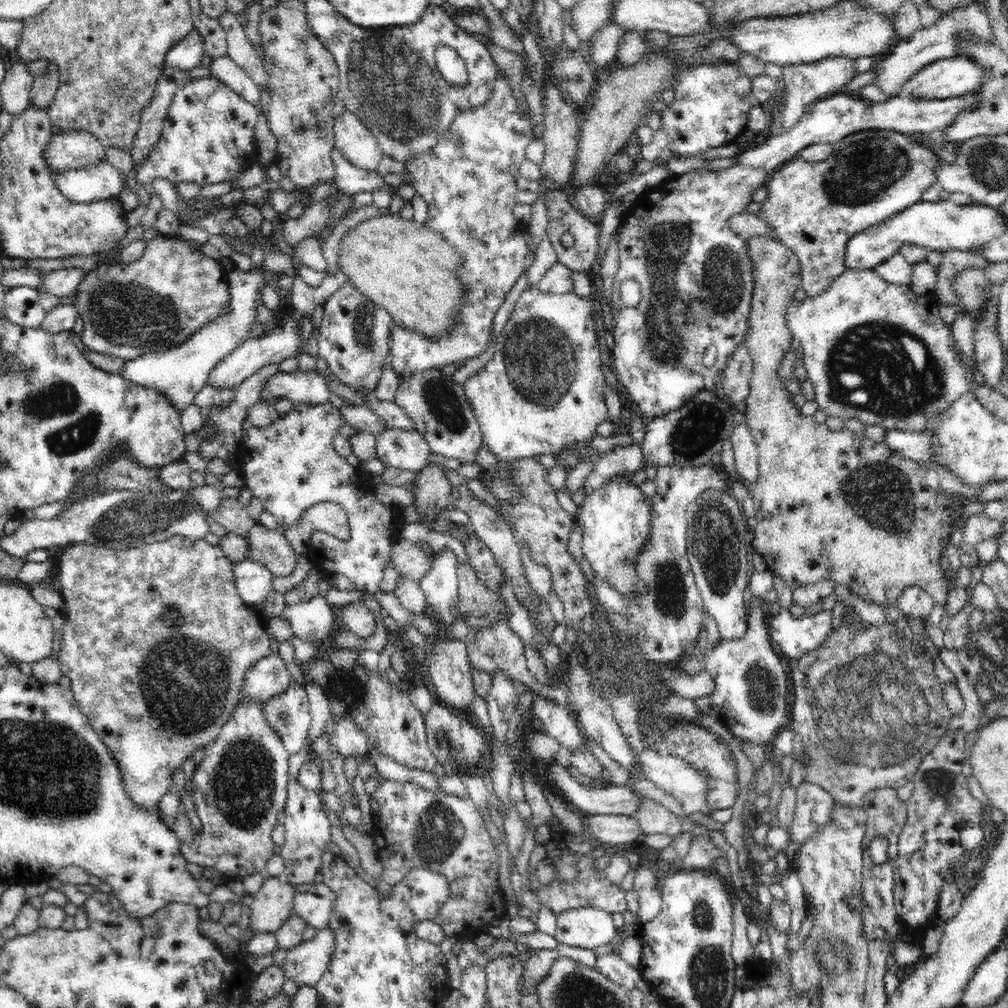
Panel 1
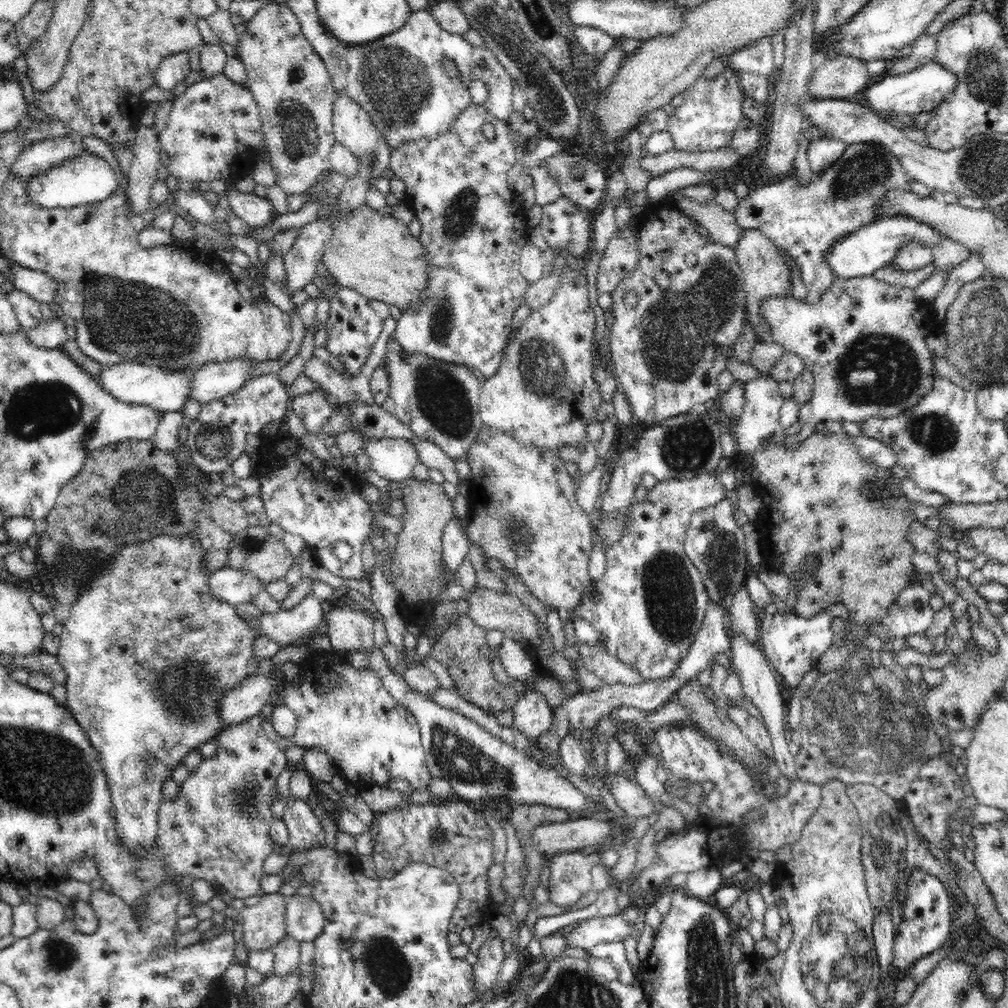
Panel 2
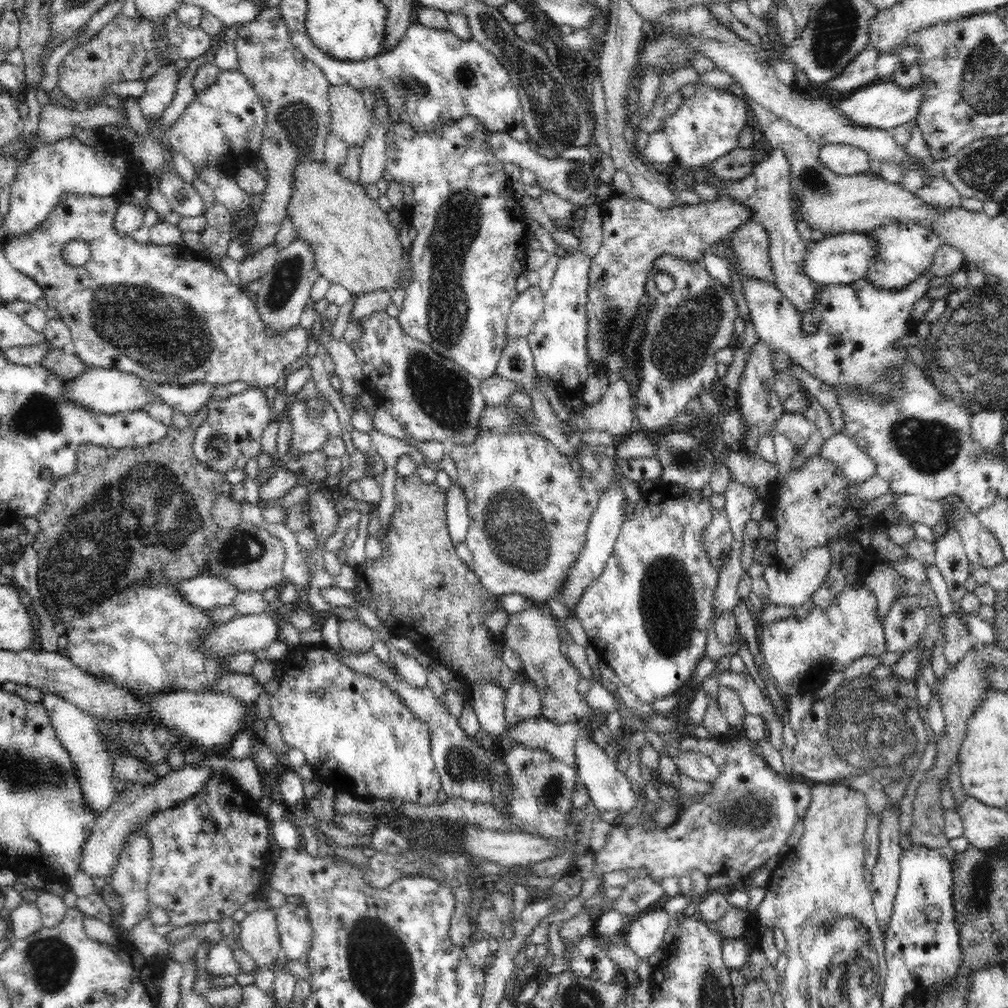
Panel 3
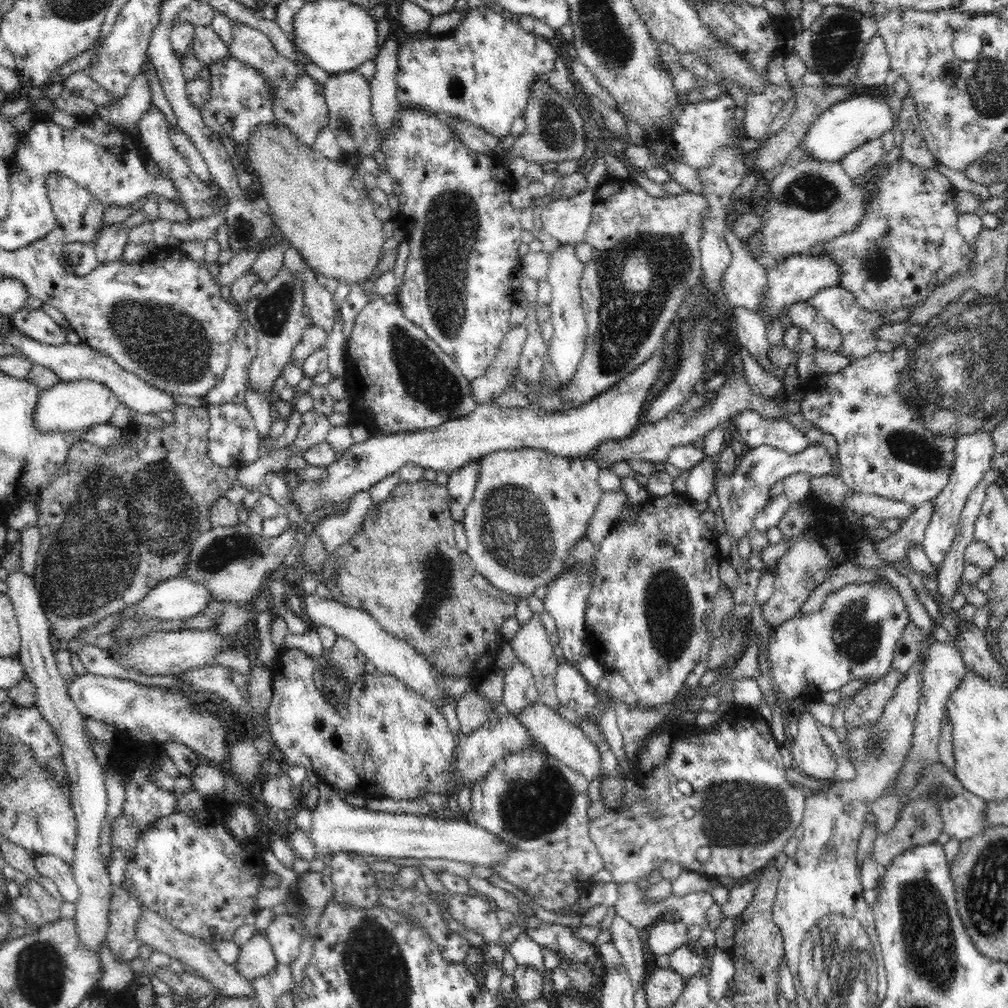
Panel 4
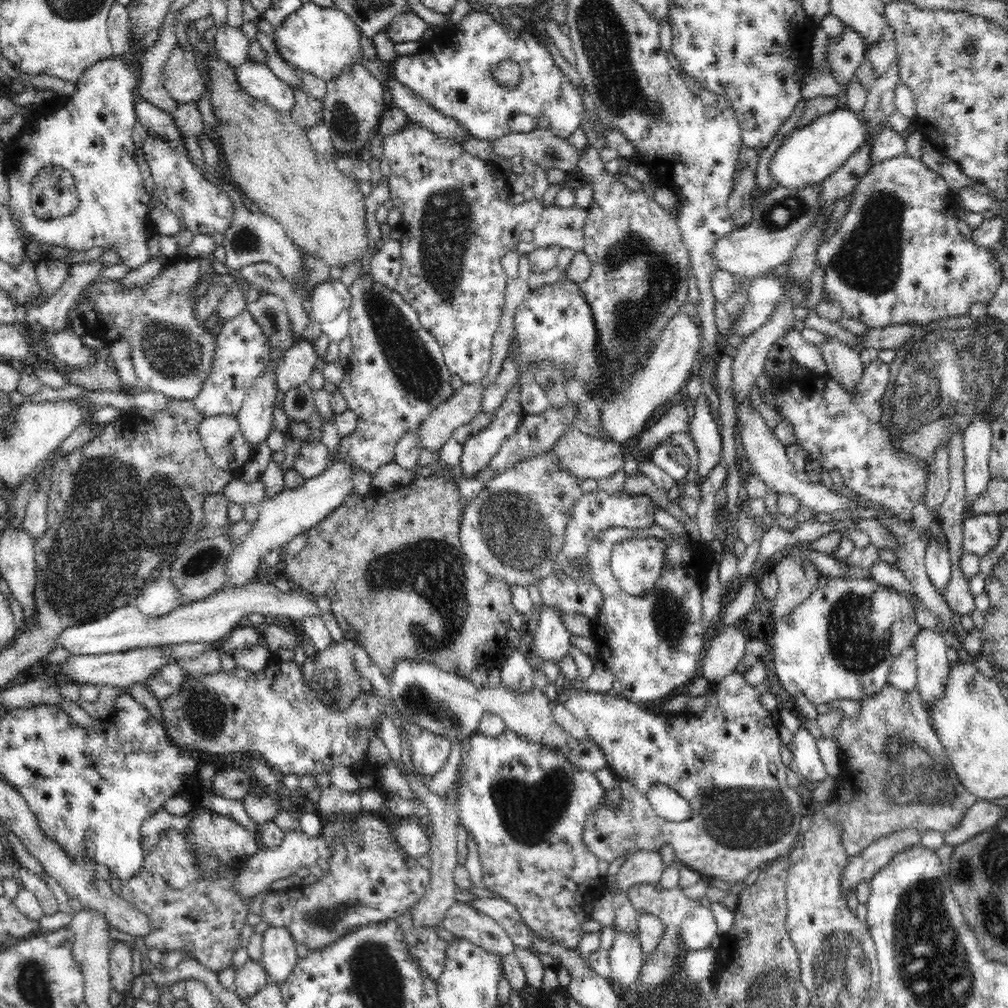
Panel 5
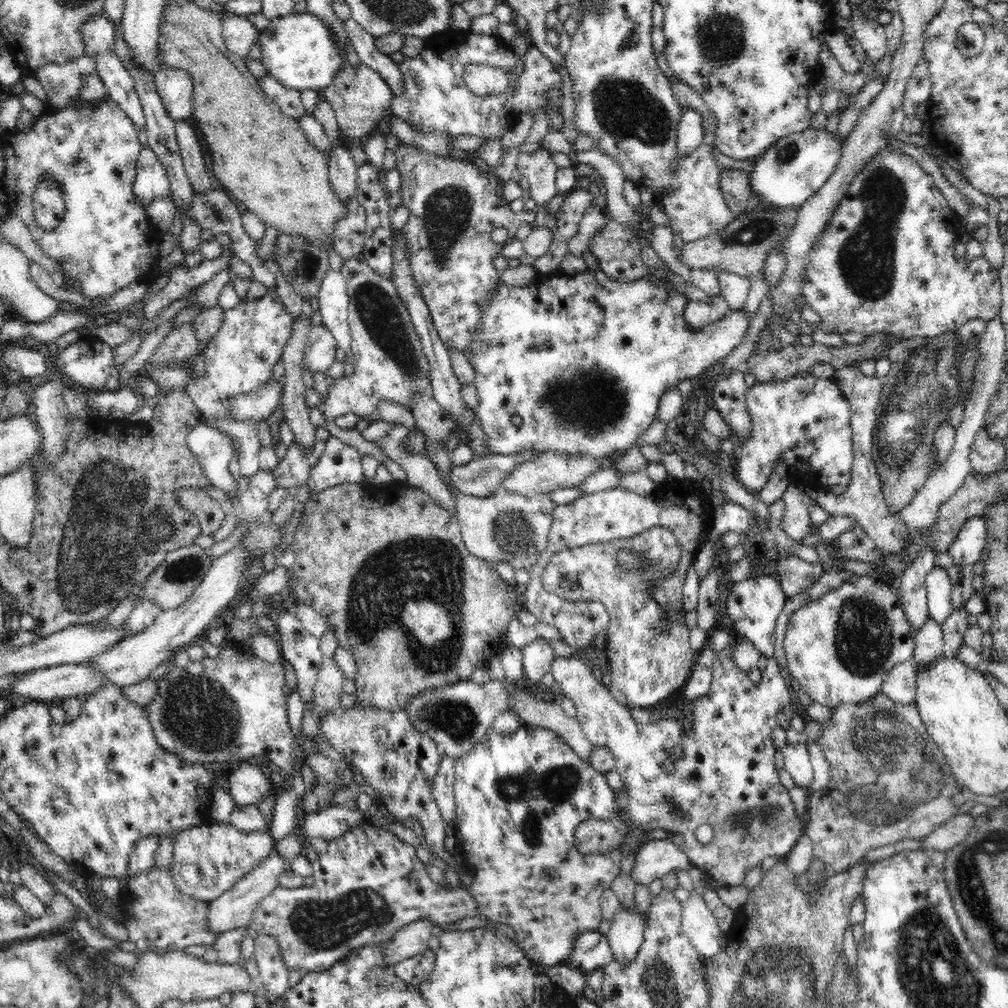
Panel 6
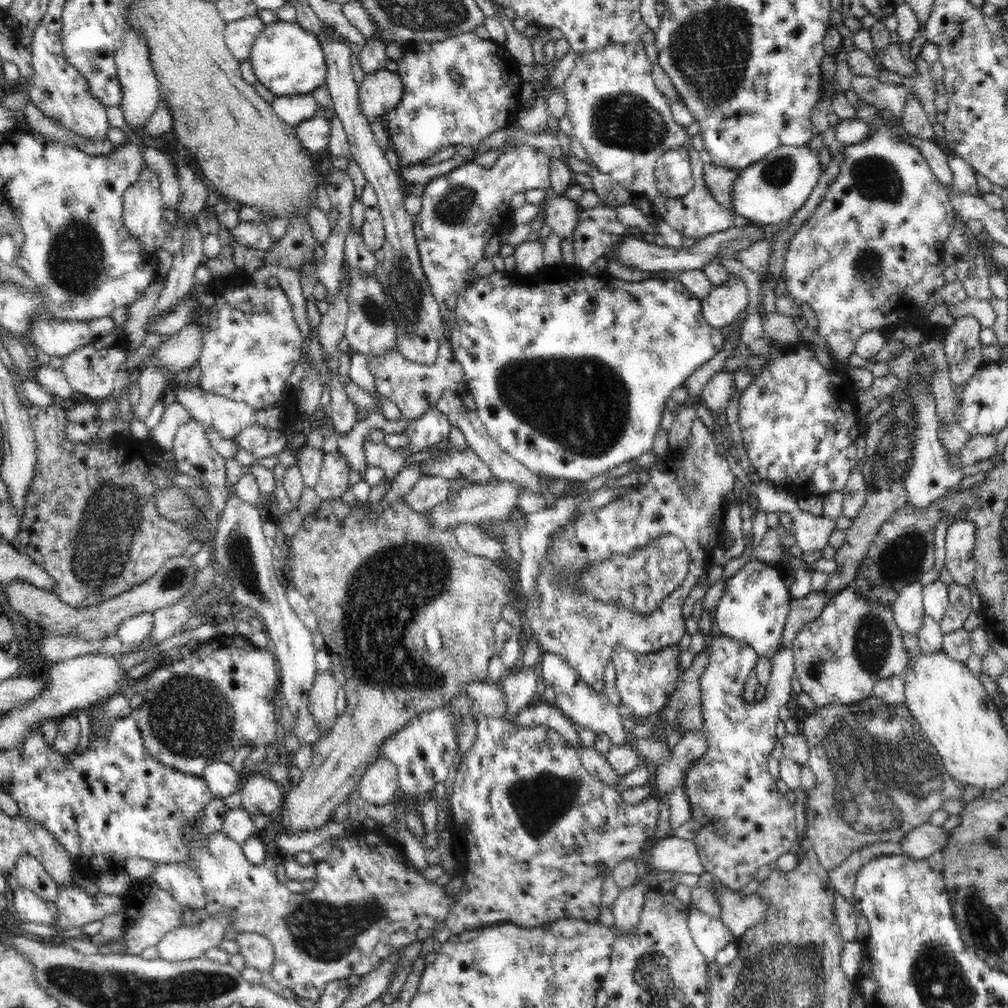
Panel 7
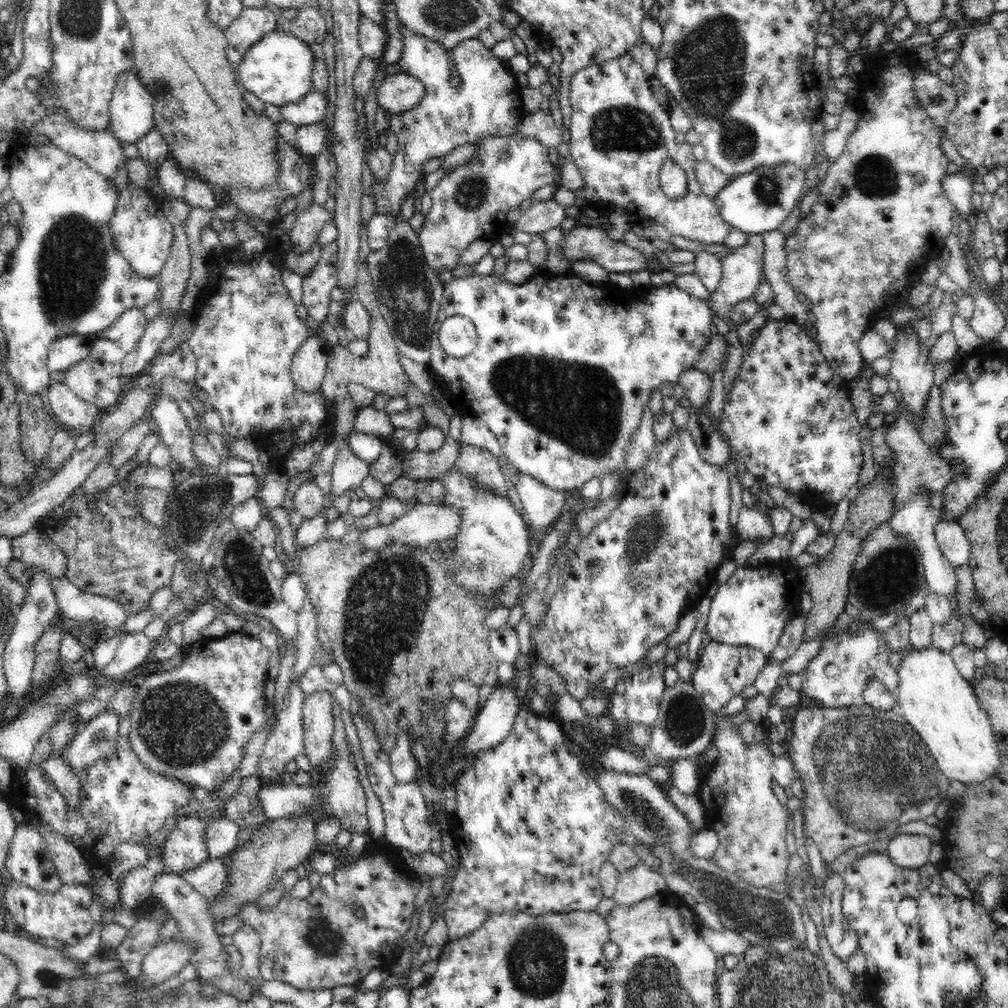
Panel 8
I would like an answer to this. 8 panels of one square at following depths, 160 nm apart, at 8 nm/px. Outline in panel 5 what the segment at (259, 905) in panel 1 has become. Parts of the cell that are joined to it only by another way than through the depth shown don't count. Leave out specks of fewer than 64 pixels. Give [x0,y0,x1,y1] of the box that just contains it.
[234,959,268,1002]

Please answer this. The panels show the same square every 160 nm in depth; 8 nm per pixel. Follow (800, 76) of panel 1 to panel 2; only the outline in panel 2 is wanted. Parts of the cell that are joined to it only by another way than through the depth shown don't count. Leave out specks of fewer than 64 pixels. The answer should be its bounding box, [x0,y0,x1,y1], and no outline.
[808,56,869,100]

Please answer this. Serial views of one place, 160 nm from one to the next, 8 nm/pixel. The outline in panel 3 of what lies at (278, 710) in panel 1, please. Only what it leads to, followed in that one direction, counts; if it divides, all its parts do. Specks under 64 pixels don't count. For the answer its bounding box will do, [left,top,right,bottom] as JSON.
[271,645,442,805]

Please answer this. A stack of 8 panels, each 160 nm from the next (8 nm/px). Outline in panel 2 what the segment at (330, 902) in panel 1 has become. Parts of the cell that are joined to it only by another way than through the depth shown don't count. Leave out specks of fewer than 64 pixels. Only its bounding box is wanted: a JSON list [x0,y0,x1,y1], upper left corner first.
[285,893,324,943]

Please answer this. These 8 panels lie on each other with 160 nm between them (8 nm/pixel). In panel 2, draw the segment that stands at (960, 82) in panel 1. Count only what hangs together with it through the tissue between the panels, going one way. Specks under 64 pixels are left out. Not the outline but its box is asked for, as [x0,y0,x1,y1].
[865,61,958,119]

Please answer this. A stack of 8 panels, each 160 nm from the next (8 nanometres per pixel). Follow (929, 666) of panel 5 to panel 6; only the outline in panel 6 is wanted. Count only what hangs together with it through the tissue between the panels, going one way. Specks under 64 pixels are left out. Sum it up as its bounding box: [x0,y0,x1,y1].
[912,618,946,668]

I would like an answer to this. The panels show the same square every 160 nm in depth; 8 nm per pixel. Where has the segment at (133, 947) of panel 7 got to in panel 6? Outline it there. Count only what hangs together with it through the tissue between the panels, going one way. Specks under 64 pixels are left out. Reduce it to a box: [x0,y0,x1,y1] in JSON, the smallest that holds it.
[124,867,220,952]

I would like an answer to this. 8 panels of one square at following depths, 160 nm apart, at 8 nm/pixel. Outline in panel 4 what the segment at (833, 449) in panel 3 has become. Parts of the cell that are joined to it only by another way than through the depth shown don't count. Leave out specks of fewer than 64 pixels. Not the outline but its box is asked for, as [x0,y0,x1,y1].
[715,441,842,543]

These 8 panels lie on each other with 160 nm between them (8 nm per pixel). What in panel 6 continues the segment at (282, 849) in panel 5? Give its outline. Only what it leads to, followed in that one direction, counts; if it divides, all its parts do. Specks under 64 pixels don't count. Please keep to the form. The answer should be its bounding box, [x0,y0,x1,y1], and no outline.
[206,847,290,933]

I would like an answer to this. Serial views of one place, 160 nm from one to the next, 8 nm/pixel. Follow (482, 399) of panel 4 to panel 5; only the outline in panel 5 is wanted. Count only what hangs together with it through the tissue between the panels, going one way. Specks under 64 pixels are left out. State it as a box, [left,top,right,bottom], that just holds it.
[416,384,484,450]

